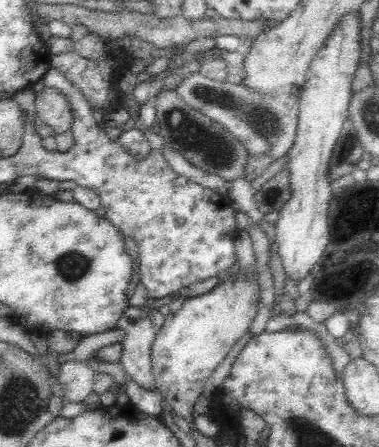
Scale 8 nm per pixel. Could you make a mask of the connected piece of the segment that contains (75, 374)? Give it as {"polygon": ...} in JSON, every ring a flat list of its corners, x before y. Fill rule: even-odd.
{"polygon":[[70,360,62,363,58,374,65,402,82,403,94,391,97,374,87,362]]}

